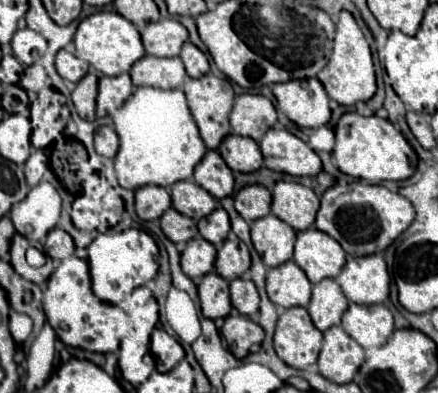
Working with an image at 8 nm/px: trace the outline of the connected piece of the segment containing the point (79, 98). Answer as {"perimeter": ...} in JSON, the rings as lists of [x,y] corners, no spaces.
{"perimeter":[[[87,73],[75,87],[75,91],[71,93],[71,99],[81,115],[81,119],[85,121],[93,121],[95,119],[95,85],[97,85],[99,77],[97,73]]]}

